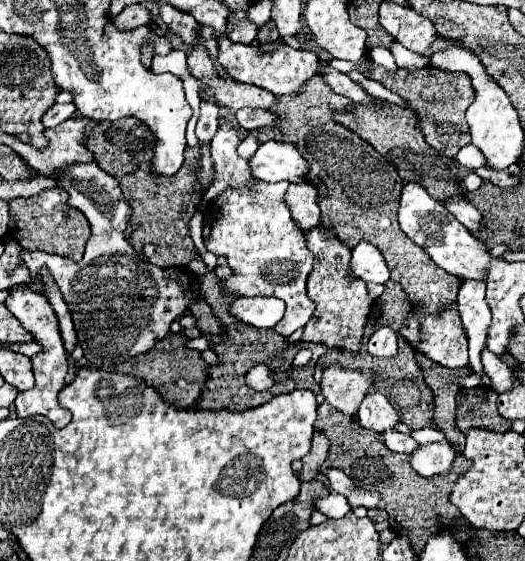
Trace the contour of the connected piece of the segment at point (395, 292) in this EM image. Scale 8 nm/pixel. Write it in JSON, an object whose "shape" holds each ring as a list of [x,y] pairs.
{"shape":[[[388,280],[384,284],[382,296],[374,302],[370,320],[364,328],[364,336],[370,336],[372,330],[376,328],[376,324],[400,330],[404,326],[404,320],[410,316],[410,312],[412,312],[412,306],[406,300],[400,284],[396,284],[394,280]]]}

